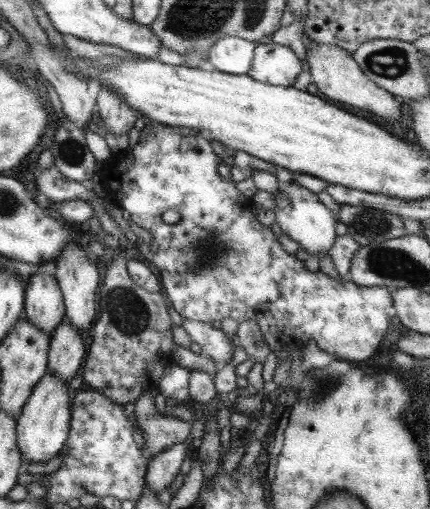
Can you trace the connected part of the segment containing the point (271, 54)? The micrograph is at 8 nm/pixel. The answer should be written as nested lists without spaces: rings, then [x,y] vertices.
[[[260,41],[254,47],[251,66],[246,74],[257,82],[291,87],[302,70],[301,65],[301,61],[286,45],[270,44],[269,48],[265,48]]]

